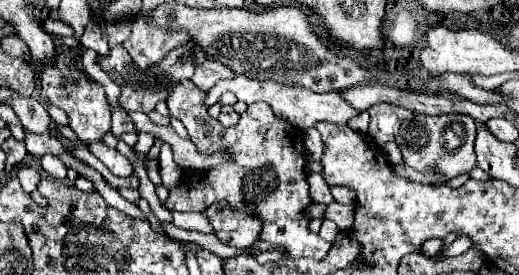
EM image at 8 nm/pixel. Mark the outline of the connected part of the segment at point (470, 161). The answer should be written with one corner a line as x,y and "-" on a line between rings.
442,114
436,118
430,116
416,116
406,120
396,142
402,150
404,162
418,172
426,172
430,166
436,166
438,174
446,178
456,178
462,172
470,172
476,168
476,154
474,154
474,138
476,138
476,122
466,114

